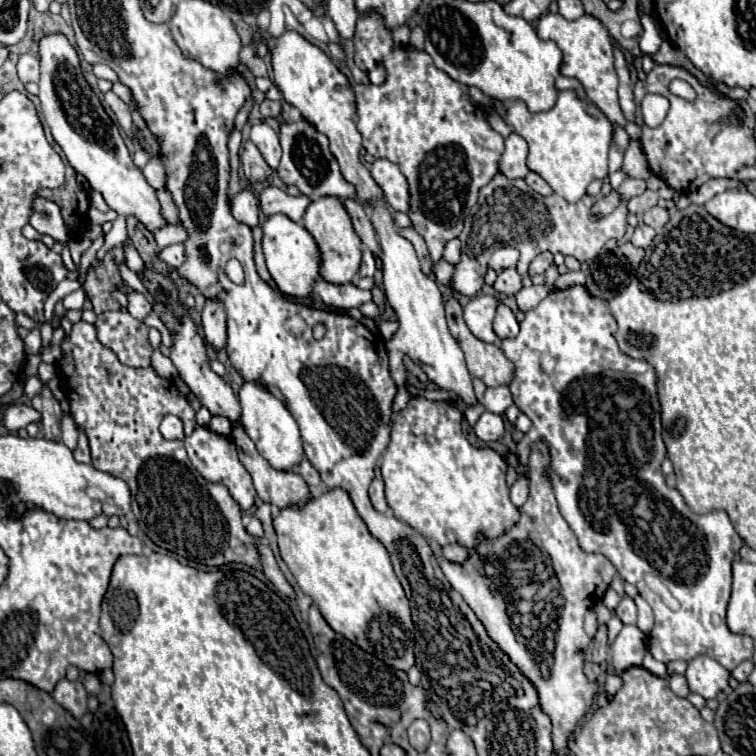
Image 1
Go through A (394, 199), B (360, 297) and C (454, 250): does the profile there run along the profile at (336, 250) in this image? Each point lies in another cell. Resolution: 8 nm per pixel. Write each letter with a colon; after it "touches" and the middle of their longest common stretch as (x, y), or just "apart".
A: apart
B: touches (335, 282)
C: apart

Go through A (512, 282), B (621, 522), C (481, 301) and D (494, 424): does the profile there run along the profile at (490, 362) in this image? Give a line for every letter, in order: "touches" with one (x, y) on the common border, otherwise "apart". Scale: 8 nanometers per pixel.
A: apart
B: touches (510, 360)
C: touches (472, 332)
D: apart

